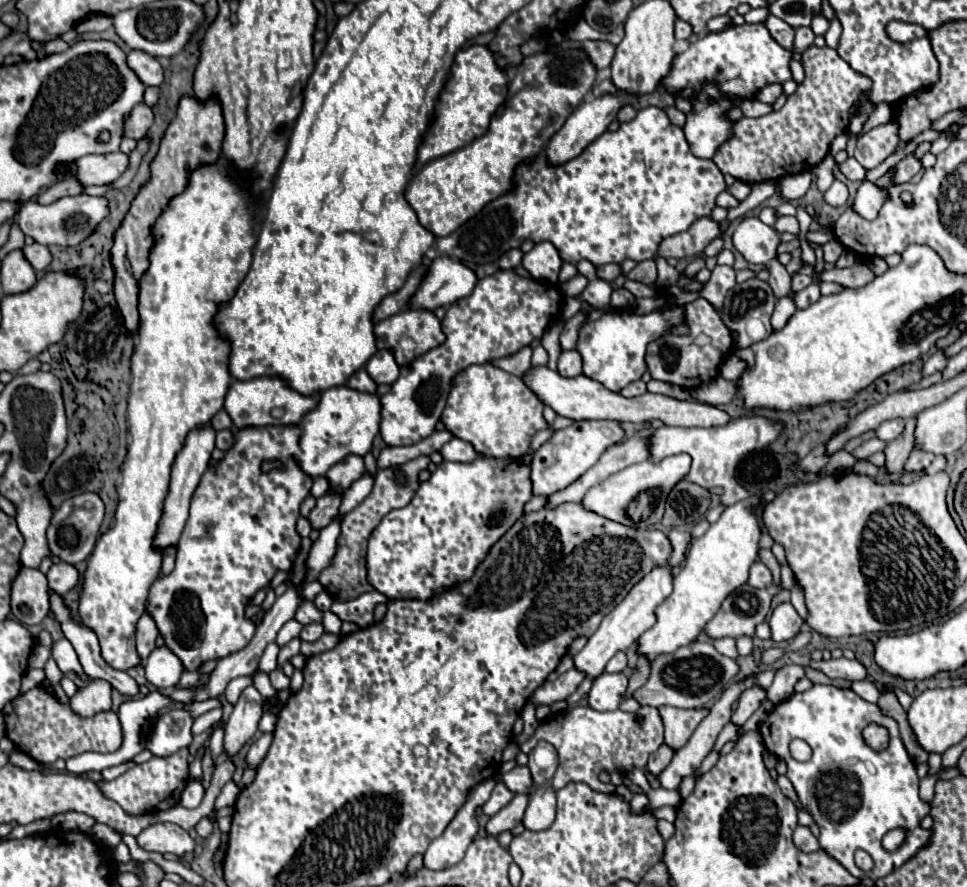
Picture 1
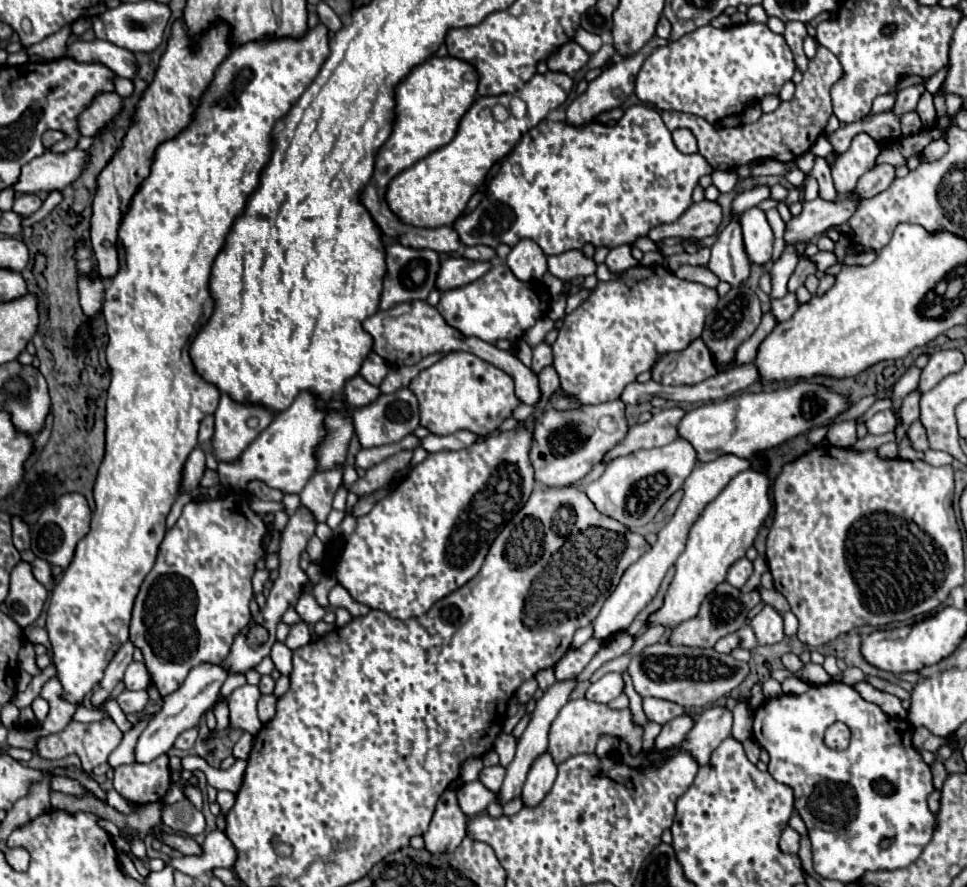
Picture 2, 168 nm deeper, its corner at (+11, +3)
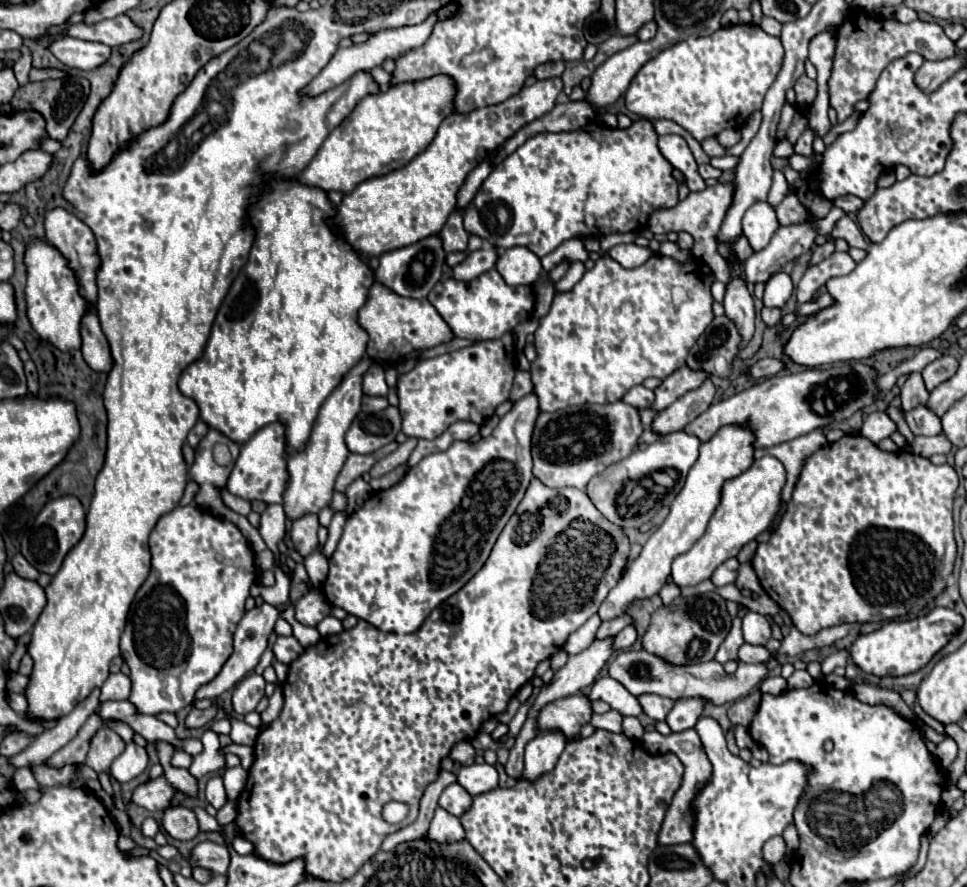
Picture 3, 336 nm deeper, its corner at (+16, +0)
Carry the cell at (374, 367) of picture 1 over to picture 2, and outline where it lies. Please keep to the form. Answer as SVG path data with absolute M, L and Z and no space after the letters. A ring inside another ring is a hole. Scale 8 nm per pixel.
M371 351L371 353L365 357L365 361L363 361L361 369L359 369L359 375L361 375L365 381L369 381L371 385L379 385L379 383L385 379L387 371L389 371L389 367L387 367L385 359Z

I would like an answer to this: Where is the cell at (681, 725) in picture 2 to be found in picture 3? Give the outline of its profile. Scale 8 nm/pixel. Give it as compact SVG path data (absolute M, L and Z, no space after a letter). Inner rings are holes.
M680 698L668 714L668 726L672 728L672 732L682 732L692 728L706 704L708 702L704 698Z

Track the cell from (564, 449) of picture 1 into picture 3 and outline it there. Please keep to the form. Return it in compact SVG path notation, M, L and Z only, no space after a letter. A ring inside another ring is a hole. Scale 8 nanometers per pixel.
M622 400L614 404L582 404L538 414L532 436L534 476L552 488L574 486L586 490L588 482L608 466L628 458L640 440L642 422L634 406Z

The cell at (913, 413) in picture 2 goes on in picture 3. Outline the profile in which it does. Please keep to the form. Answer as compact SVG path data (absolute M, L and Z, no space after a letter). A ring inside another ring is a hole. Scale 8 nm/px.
M920 372L908 374L904 386L900 388L900 396L902 396L902 410L904 412L908 412L914 406L918 406L920 402L928 400L928 390L924 386L924 380L922 380Z

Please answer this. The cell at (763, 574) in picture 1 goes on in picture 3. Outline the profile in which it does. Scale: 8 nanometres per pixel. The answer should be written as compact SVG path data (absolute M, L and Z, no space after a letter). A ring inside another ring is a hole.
M728 558L726 562L722 562L716 570L714 570L714 574L712 574L712 582L714 582L714 586L726 586L726 584L734 584L734 580L736 580L736 572L738 572L738 560L736 558Z

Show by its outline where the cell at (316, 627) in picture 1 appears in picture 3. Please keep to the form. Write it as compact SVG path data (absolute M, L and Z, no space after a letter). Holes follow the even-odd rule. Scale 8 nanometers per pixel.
M278 636L274 646L272 646L272 652L274 652L274 658L282 664L290 664L294 662L302 652L304 648L298 644L298 640L294 636Z

